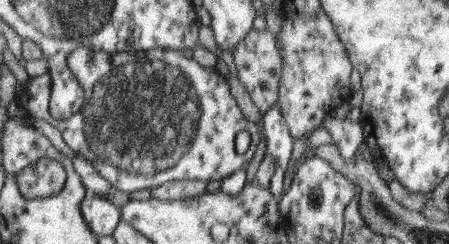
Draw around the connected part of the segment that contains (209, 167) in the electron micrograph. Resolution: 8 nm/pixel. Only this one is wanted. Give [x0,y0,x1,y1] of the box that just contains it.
[16,46,259,194]

